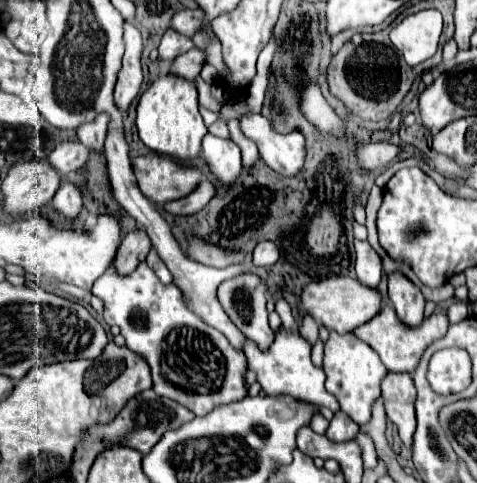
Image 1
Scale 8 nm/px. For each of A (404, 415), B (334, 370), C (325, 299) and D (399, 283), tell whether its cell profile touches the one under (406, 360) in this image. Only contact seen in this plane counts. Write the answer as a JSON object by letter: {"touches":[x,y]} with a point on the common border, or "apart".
{"A":{"touches":[400,371]},"B":{"touches":[372,349]},"C":{"touches":[369,319]},"D":{"touches":[400,319]}}

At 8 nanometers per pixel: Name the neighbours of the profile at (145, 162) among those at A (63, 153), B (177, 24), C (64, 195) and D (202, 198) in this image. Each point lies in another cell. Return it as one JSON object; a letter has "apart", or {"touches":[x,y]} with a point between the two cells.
{"A":"apart","B":"apart","C":"apart","D":{"touches":[184,195]}}

